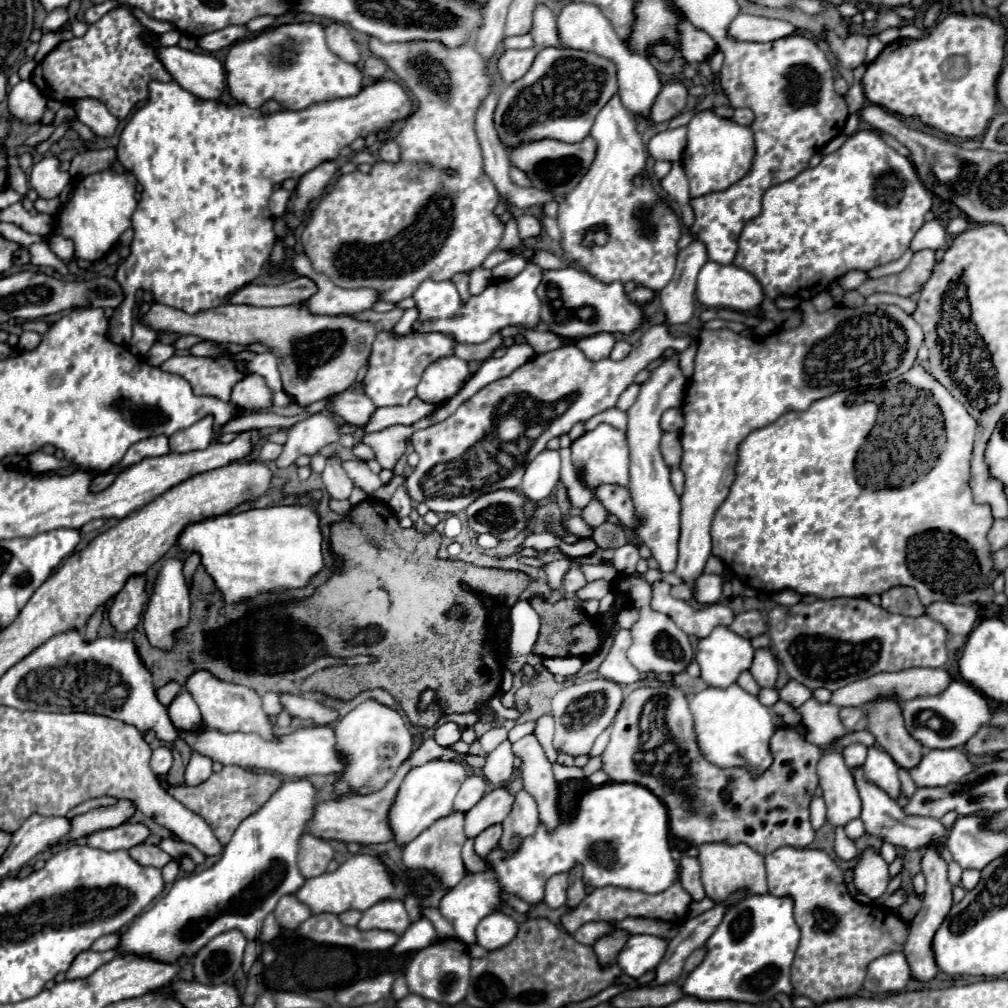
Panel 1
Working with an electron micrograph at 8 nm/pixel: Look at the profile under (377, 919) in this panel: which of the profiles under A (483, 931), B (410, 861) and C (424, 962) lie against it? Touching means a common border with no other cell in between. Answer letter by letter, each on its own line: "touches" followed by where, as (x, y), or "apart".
A: apart
B: apart
C: apart

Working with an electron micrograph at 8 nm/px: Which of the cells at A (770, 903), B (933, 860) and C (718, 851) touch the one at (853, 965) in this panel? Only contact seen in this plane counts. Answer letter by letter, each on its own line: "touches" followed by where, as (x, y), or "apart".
A: touches (799, 935)
B: touches (907, 936)
C: touches (766, 875)

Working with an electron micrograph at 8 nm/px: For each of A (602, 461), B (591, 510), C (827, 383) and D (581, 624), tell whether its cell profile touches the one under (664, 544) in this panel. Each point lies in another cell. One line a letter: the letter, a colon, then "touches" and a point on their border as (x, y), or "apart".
A: touches (629, 457)
B: apart
C: touches (679, 532)
D: apart

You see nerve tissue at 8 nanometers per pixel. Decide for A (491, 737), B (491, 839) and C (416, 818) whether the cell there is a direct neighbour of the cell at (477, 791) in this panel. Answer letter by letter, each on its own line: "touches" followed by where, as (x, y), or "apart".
A: apart
B: apart
C: touches (457, 792)

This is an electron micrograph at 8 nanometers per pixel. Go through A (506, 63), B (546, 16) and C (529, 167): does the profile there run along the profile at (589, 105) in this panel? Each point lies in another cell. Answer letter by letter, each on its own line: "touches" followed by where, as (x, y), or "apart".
A: touches (525, 73)
B: touches (551, 46)
C: touches (549, 138)

